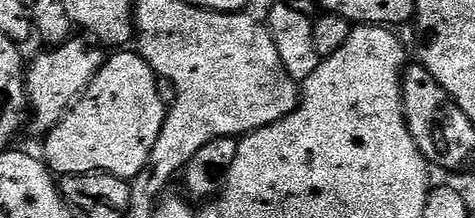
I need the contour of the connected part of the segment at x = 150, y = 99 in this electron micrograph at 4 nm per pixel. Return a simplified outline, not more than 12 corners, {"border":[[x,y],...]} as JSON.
{"border":[[109,53],[43,139],[53,174],[131,180],[166,103],[140,53]]}

